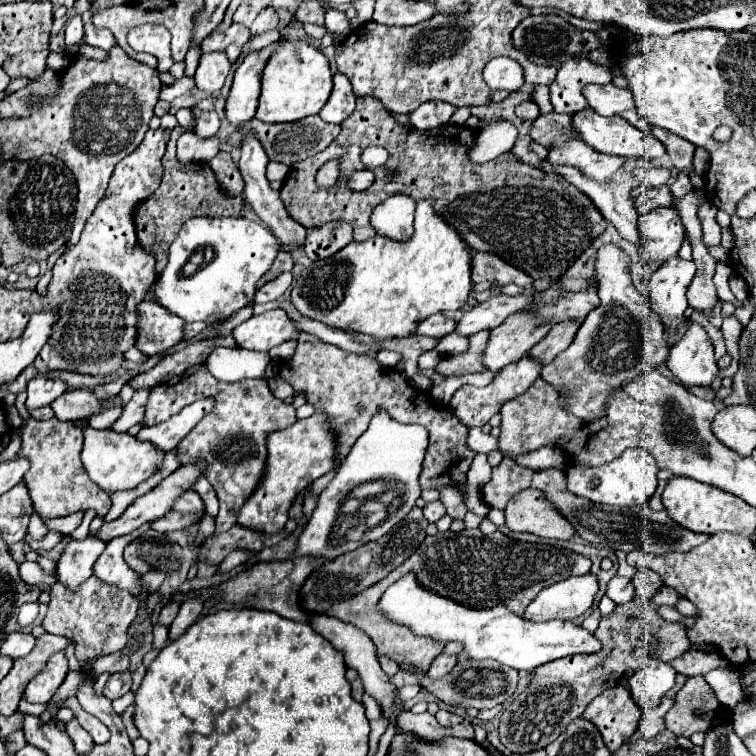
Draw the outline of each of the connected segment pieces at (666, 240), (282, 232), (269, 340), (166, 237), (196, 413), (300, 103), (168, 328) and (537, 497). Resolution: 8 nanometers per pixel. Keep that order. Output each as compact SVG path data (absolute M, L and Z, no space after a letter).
M656 207L648 215L640 217L640 233L642 259L656 263L664 263L674 257L686 235L680 215L676 215L672 207Z
M248 131L248 135L244 135L240 149L242 149L242 157L240 157L238 167L240 167L240 173L244 175L244 181L246 181L246 189L244 189L246 201L248 201L250 207L258 213L258 217L264 221L264 225L266 225L282 243L286 243L286 245L296 245L296 243L302 245L302 243L306 241L306 227L302 227L300 223L296 223L296 221L288 215L288 211L286 211L286 207L284 207L284 203L282 203L278 191L272 191L272 189L270 189L270 181L268 181L268 177L266 177L268 157L266 157L264 147L260 147L260 141L256 139L256 135L252 135L252 131Z
M270 309L262 315L252 315L232 331L236 343L252 351L270 351L284 341L298 339L300 333L302 329L296 327L296 321L292 321L284 309Z
M180 125L172 131L170 145L166 149L166 169L162 175L160 189L154 191L134 211L138 243L146 253L154 255L156 273L164 271L166 261L168 261L168 247L176 239L176 235L186 219L190 219L190 217L240 217L242 209L244 209L244 197L228 195L216 181L216 175L214 175L212 167L208 167L208 163L182 165L176 159L176 139L182 133L184 133L184 127L180 127Z
M204 397L184 407L184 411L172 415L168 421L156 423L152 427L144 427L136 437L156 443L156 447L162 451L170 451L180 443L180 439L184 439L192 431L192 427L196 427L196 423L204 415L208 415L208 411L212 411L214 405L216 405L216 399Z
M282 39L278 51L268 59L268 65L262 73L262 93L256 119L266 123L284 123L316 115L328 101L330 91L332 71L324 53L320 49L310 47L304 41Z
M142 301L138 305L138 343L136 347L144 351L148 357L176 349L184 339L184 319L164 311L156 301Z
M524 489L510 499L506 513L506 525L512 531L526 531L548 539L570 539L576 529L550 505L548 497L536 489Z

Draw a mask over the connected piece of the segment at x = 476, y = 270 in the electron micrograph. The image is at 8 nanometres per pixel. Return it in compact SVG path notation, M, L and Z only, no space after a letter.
M472 251L472 283L492 283L494 289L502 289L508 283L516 283L524 289L534 287L534 279L524 275L520 269L508 265L504 259Z

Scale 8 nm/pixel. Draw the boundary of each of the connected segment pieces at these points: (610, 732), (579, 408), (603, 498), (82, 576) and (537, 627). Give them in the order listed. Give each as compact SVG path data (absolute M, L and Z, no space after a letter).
M616 685L598 695L586 707L582 717L590 719L600 729L610 751L618 751L620 745L626 743L638 729L642 709L634 703L630 691L624 685Z
M608 243L598 249L596 285L600 305L588 313L572 345L542 369L542 379L566 395L568 411L580 419L602 415L614 387L644 371L652 371L668 357L664 325L658 315L652 315L648 301L636 291L630 265L632 261L622 247Z
M628 449L618 459L604 463L600 467L576 467L572 465L568 469L568 489L574 495L582 495L588 501L594 503L608 503L618 507L634 507L634 505L646 505L656 487L658 487L658 467L656 459L648 455L644 449Z
M86 537L82 541L70 541L58 561L58 581L76 591L80 583L84 583L92 575L92 565L104 551L106 543L100 543L96 537Z
M406 573L396 583L392 583L378 601L378 611L388 617L388 621L412 629L418 637L426 637L432 641L452 643L458 641L464 647L464 653L476 661L492 659L512 669L534 671L536 667L566 657L574 653L596 653L600 643L586 629L570 623L570 621L544 621L532 623L508 611L504 605L496 605L492 609L470 609L454 599L436 595L426 589L412 573Z

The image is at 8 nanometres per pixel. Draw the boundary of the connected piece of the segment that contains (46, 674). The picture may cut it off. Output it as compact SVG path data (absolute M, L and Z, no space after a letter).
M54 653L48 659L48 665L28 683L24 697L30 703L48 703L50 697L56 693L60 683L68 673L68 659L64 653Z

